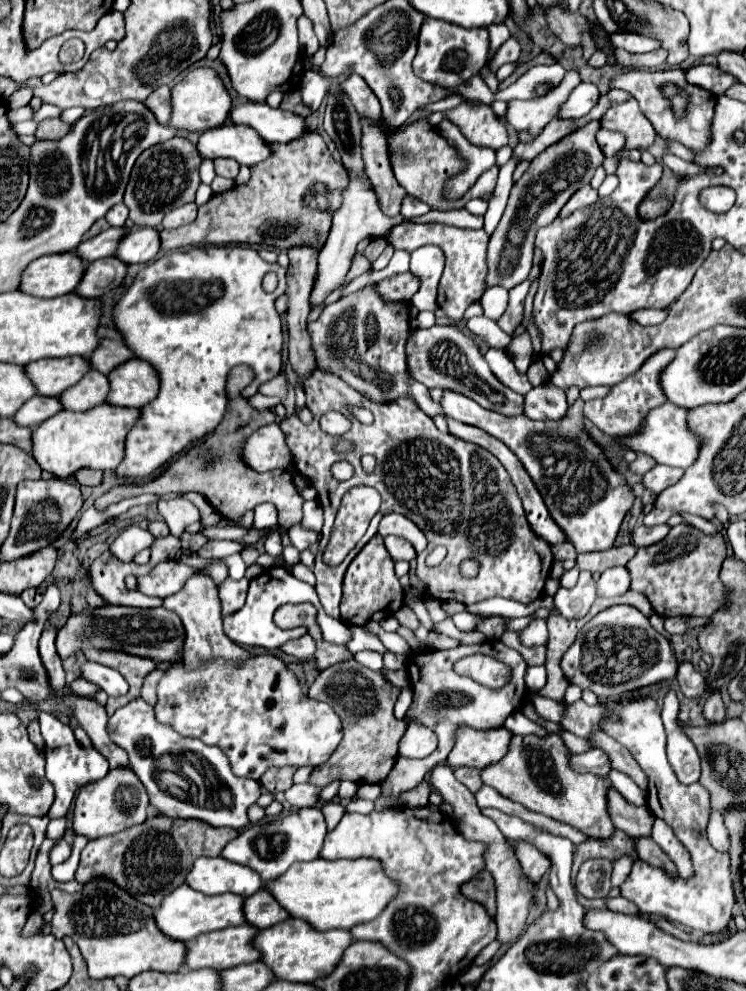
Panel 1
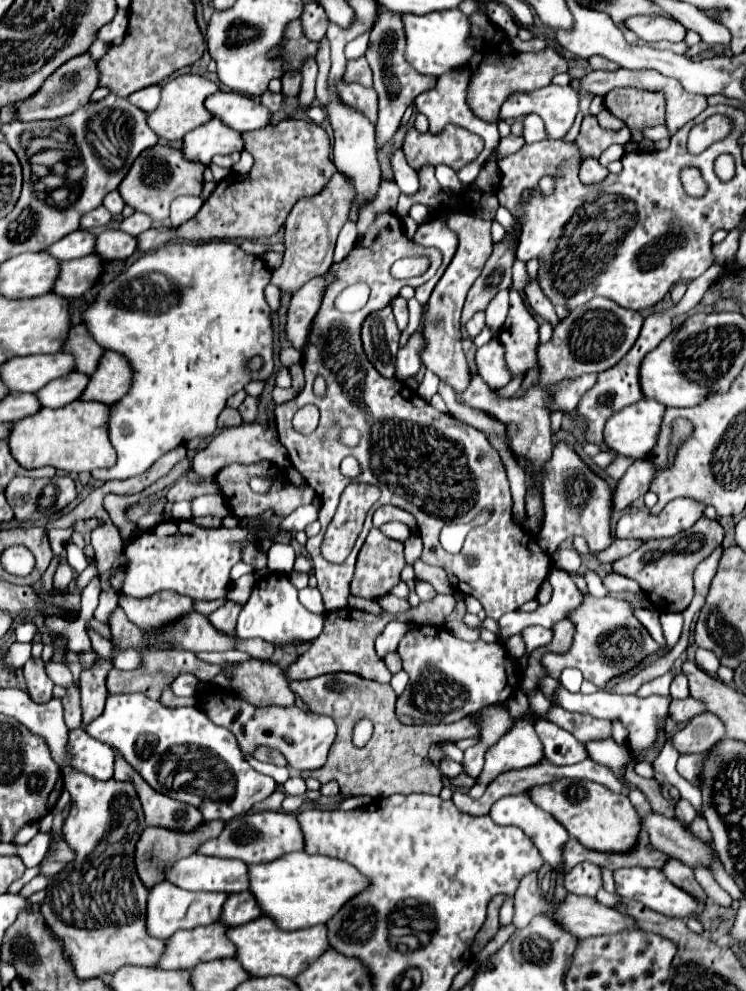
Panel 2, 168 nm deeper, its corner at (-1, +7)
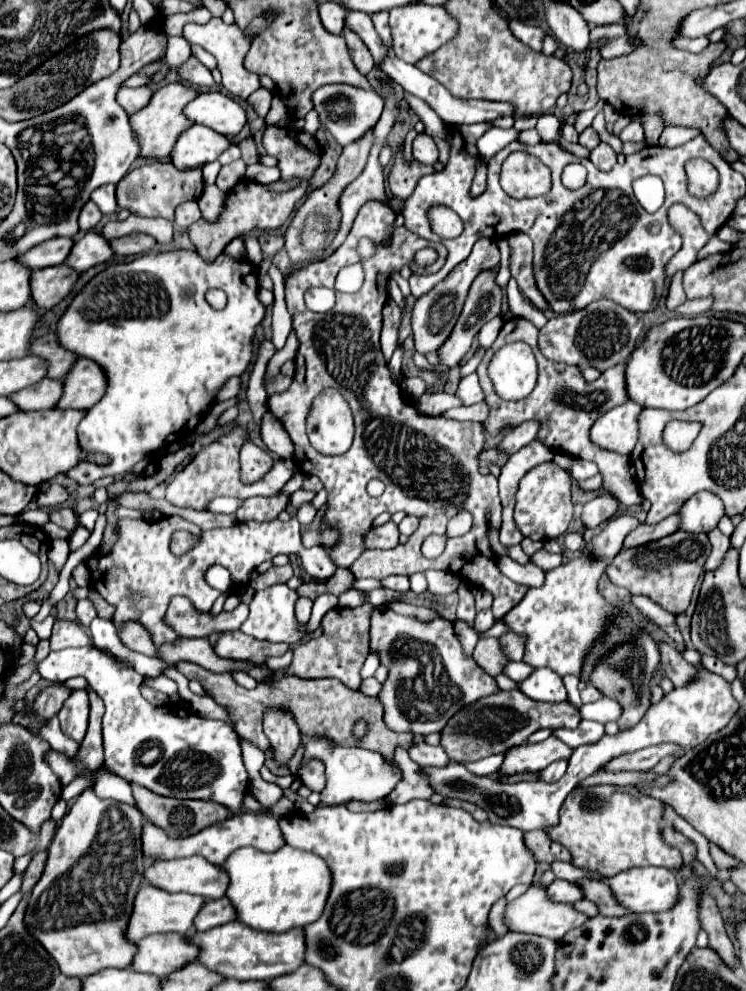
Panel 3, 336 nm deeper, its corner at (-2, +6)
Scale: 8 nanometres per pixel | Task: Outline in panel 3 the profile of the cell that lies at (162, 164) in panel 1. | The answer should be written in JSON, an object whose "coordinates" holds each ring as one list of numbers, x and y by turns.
{"coordinates":[[157,160,131,170,117,184,117,204,119,208,127,208,131,214,137,214,137,216,161,216,161,218,173,220,175,208,181,202,197,200,203,188,205,184,201,178,201,168,177,170,169,160]]}

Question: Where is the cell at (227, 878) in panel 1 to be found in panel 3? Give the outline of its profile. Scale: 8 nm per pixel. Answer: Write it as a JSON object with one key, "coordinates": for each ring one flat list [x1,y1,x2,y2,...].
{"coordinates":[[201,856,153,862,145,870,145,880,167,892,199,894,209,900,223,898,229,888,229,874]]}

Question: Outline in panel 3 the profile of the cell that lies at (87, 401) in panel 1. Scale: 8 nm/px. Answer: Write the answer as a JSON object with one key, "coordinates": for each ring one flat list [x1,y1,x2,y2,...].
{"coordinates":[[41,380,41,384,33,384,33,388,25,388,17,392,17,396,9,396,19,410,49,410,55,408,63,394,61,380]]}

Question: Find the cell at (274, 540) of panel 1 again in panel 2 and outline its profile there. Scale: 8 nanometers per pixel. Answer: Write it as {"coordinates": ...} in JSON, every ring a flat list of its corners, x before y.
{"coordinates":[[274,543,268,551,268,569,274,573,292,573,294,567,294,549,290,545]]}

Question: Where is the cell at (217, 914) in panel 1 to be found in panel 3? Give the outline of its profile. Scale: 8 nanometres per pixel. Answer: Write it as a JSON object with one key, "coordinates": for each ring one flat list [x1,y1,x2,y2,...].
{"coordinates":[[143,884,141,892,137,892,137,900,133,906,133,916,129,920,129,928,127,928,127,938,131,942,137,942,145,936,151,934,161,934,161,932,181,932,181,934,189,934,193,930,193,922,197,912,203,908,205,898,203,896,193,896,193,894,171,894,165,892,157,886,151,884]]}

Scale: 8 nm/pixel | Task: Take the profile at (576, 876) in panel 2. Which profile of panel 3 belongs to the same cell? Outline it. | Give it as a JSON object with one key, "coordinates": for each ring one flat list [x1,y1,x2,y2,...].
{"coordinates":[[555,880,553,884,547,886,547,892,549,892,549,898,551,900,557,900,557,902,577,902,577,900,583,900,583,890,579,884,575,882,567,882,567,880]]}

